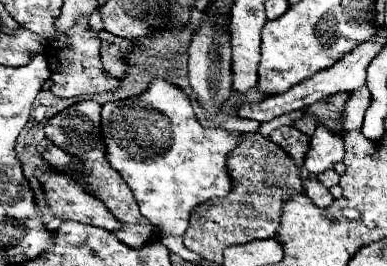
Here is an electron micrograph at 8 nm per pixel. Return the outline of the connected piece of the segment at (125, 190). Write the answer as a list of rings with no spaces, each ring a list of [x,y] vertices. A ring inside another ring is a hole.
[[[81,100],[69,108],[65,108],[63,112],[55,114],[53,118],[47,120],[45,124],[45,134],[49,140],[53,140],[57,146],[61,146],[63,150],[75,154],[85,170],[85,182],[89,184],[89,192],[95,194],[101,202],[105,202],[105,206],[115,214],[115,218],[119,218],[123,222],[121,230],[117,230],[117,238],[131,246],[131,248],[141,248],[145,246],[157,232],[155,228],[149,224],[147,218],[141,216],[139,206],[129,190],[129,186],[125,184],[125,180],[111,168],[111,164],[105,158],[105,144],[101,138],[101,104],[95,100]]]

